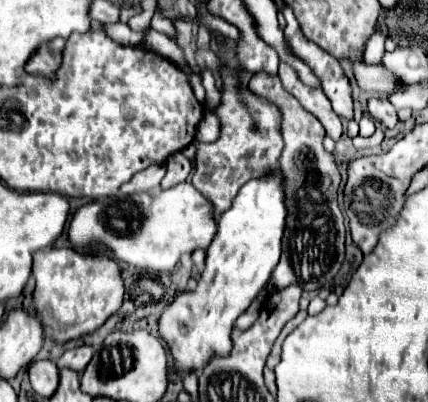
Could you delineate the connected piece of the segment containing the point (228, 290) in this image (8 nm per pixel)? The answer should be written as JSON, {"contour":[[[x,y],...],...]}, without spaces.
{"contour":[[[276,175],[248,181],[238,191],[232,207],[220,215],[218,231],[206,249],[206,269],[196,289],[180,293],[158,321],[158,333],[172,355],[172,371],[176,375],[200,375],[212,357],[230,355],[230,333],[236,319],[250,307],[278,265],[284,219],[282,179]]]}

